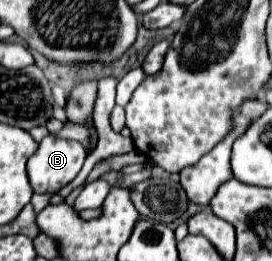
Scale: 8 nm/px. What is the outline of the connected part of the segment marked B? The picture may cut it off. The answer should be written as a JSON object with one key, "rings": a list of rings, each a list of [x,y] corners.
{"rings":[[[45,136],[27,162],[29,182],[37,194],[55,194],[83,168],[85,150],[79,142]]]}

